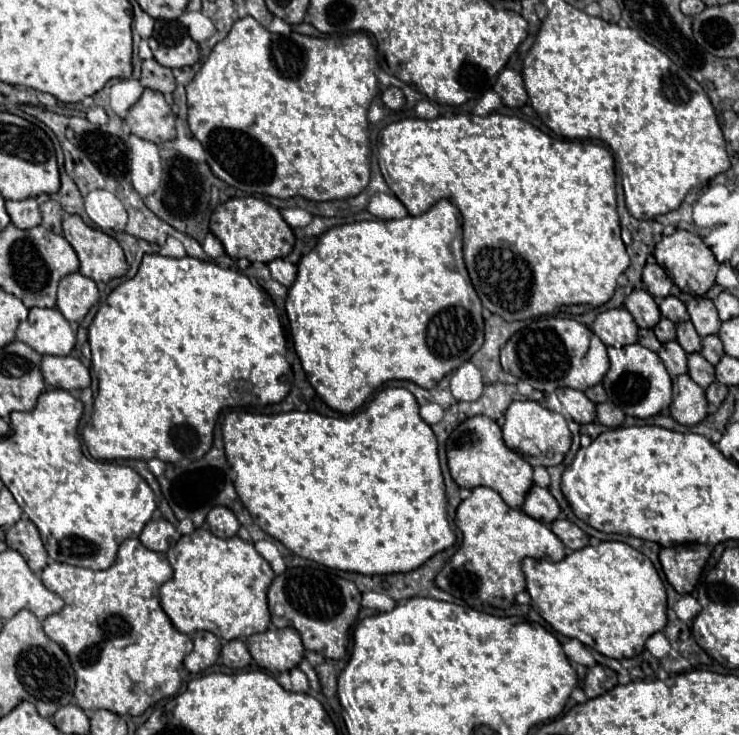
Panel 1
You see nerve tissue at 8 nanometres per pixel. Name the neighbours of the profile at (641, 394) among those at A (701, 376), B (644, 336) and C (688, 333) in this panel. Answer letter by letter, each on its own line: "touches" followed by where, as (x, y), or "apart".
A: apart
B: touches (645, 347)
C: apart

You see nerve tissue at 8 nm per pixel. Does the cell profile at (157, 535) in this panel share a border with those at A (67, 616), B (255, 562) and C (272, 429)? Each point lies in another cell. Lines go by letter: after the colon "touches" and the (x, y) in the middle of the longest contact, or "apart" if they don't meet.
A: touches (149, 548)
B: touches (173, 545)
C: apart

